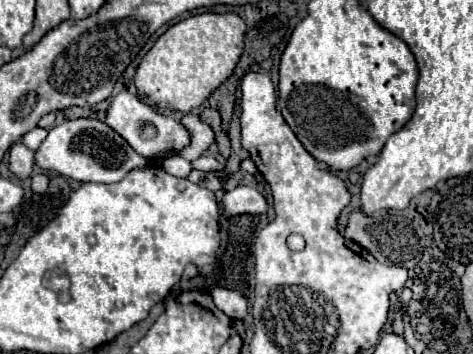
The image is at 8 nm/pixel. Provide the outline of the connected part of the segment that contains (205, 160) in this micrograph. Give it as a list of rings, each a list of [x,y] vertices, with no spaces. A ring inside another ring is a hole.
[[[202,155],[196,161],[192,161],[192,167],[200,169],[200,171],[222,171],[224,163],[220,163],[218,159],[214,159],[210,155]]]

